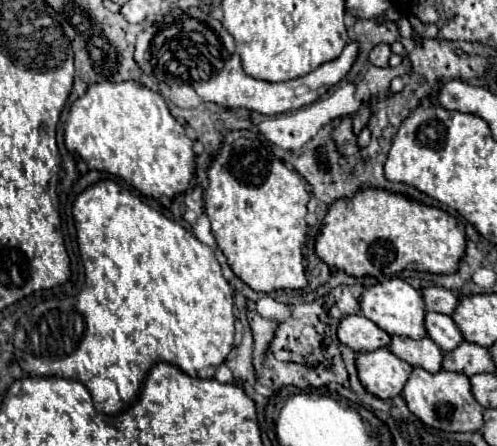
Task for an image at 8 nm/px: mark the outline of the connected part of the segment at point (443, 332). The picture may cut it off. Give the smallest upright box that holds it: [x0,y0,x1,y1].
[426,312,462,350]

